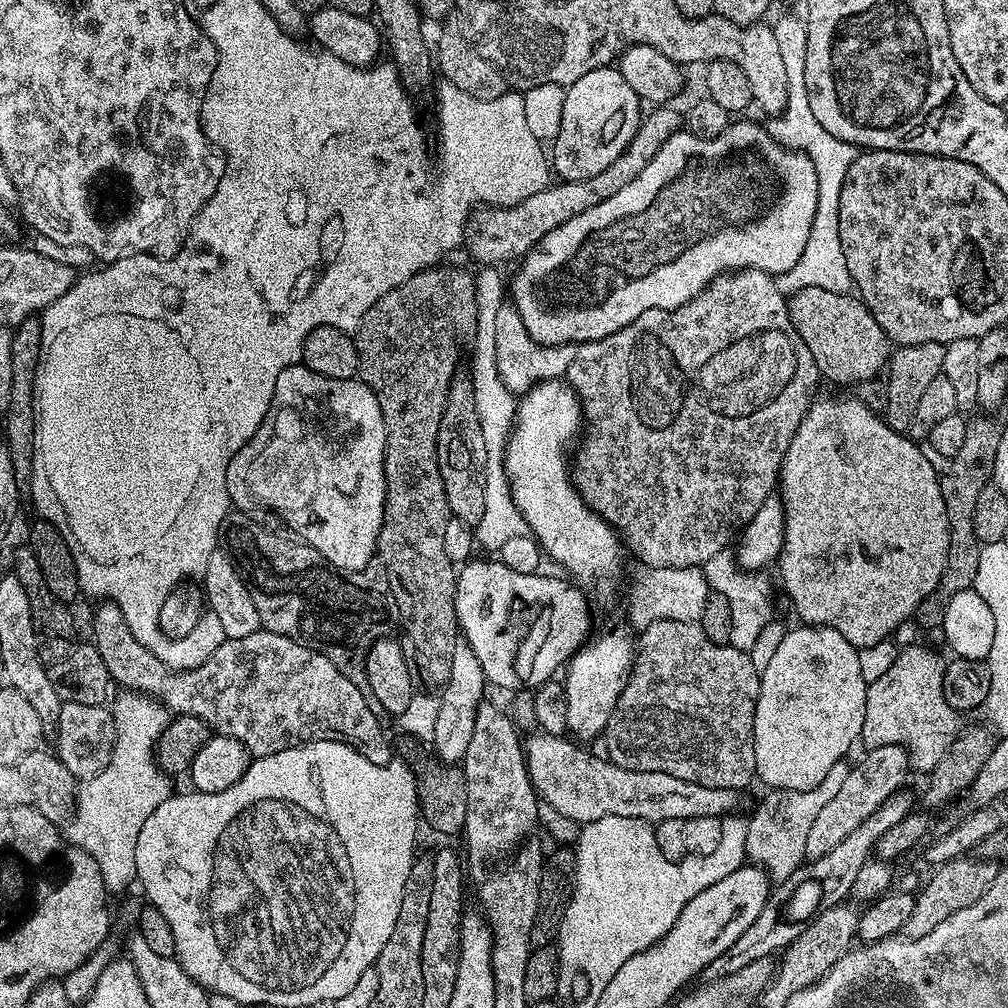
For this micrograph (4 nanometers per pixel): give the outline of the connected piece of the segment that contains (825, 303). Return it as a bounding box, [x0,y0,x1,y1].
[787,286,890,384]

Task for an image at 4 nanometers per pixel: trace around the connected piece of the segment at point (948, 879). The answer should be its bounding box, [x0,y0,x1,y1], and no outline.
[903,855,1001,938]

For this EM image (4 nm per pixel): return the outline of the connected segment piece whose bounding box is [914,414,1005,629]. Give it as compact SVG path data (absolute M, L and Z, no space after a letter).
M984 414L976 415L968 420L962 446L958 454L954 454L947 461L940 476L942 502L946 502L950 546L946 550L946 566L938 586L916 608L915 623L920 623L924 628L939 629L943 625L944 607L950 602L950 598L954 598L954 594L962 594L962 590L973 587L978 571L982 545L974 534L974 506L978 506L978 494L982 494L982 490L992 480L994 457L998 455L998 442L1002 442L1002 430L1005 425L1001 421L992 420L996 418L989 418Z

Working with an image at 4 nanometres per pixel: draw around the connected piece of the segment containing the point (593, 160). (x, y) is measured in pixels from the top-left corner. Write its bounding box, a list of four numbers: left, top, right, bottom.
[550,66,642,181]

